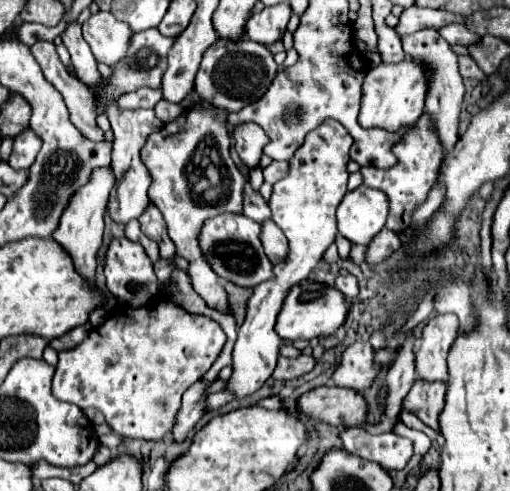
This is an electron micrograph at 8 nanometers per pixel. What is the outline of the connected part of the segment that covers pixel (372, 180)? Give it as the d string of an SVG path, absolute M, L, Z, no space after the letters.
M422 114L418 124L414 124L414 128L410 132L406 132L402 142L396 144L392 148L392 152L398 158L396 166L386 168L386 170L366 166L360 172L364 176L366 186L382 190L390 200L386 226L394 232L404 232L410 226L410 216L412 216L414 204L420 204L422 198L426 198L430 184L434 184L434 180L438 176L438 168L440 168L440 160L442 160L442 150L440 150L438 138L434 136L434 132L430 132L430 118L426 114Z

